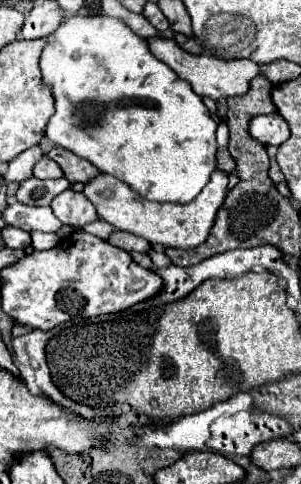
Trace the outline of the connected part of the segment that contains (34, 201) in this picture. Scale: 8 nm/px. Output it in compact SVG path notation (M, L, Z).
M29 178L25 182L21 182L19 190L17 190L17 200L29 206L49 206L51 200L61 194L63 190L67 190L71 184L69 180L61 178L61 180L37 180L37 178Z

